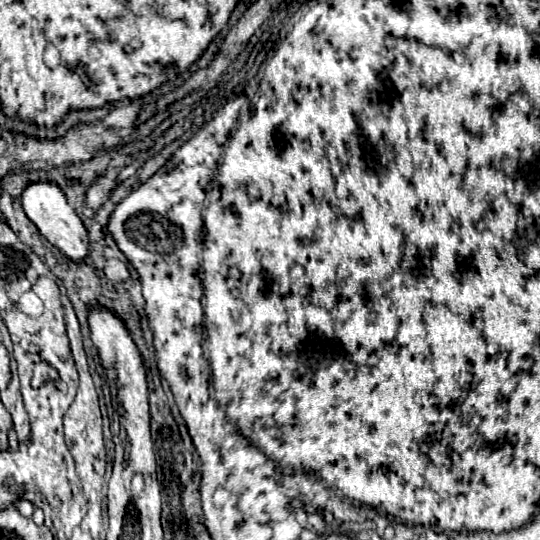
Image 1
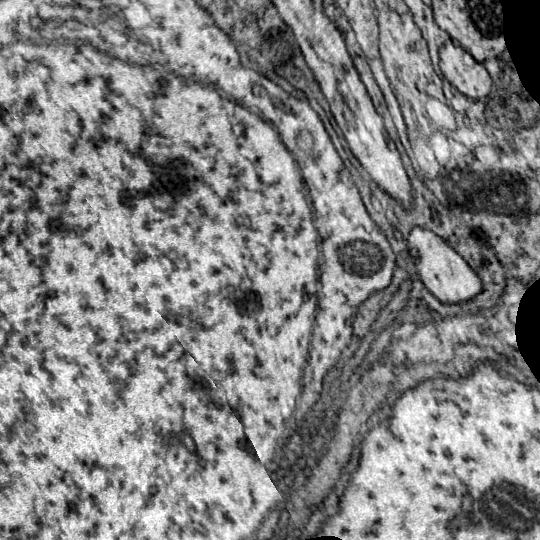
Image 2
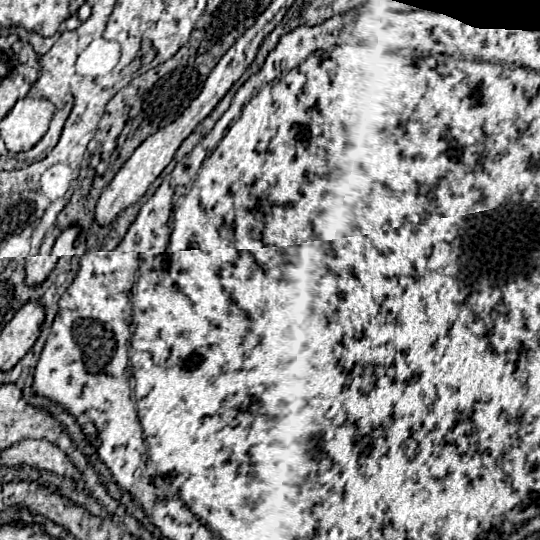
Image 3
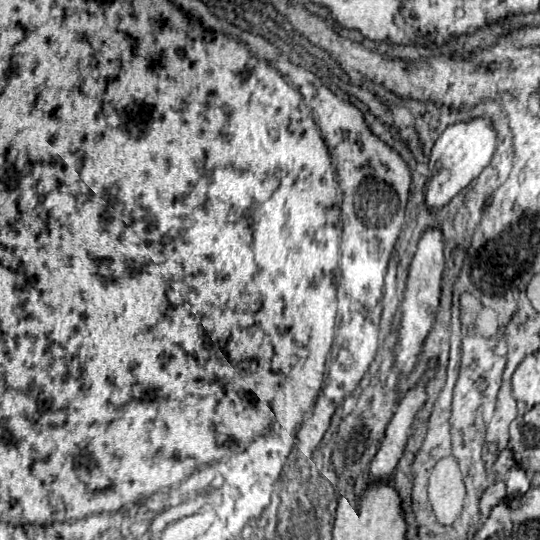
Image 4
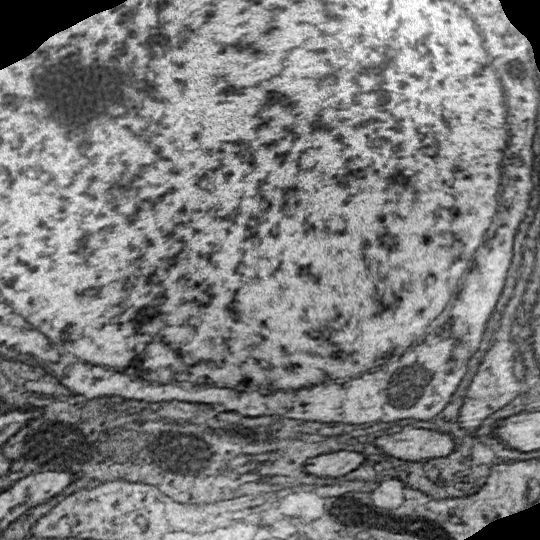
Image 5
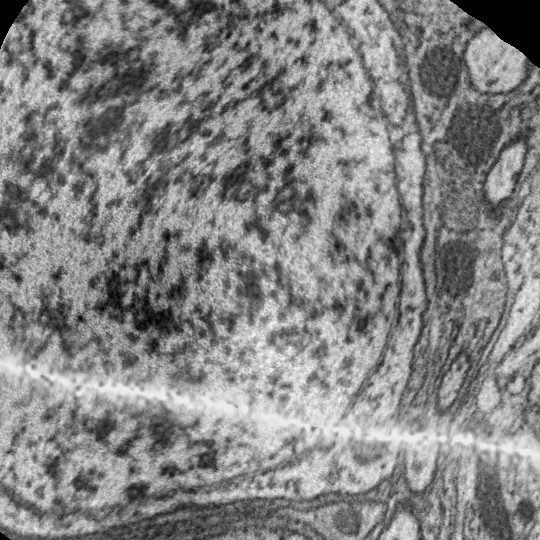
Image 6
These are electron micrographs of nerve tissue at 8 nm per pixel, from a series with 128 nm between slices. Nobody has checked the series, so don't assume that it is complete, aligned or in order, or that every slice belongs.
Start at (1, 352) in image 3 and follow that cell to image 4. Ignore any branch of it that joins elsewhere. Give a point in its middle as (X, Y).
(421, 298)

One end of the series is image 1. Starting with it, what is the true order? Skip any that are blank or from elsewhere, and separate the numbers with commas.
1, 2, 4, 6, 5, 3

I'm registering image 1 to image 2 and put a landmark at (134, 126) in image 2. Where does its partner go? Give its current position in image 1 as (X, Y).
(331, 418)

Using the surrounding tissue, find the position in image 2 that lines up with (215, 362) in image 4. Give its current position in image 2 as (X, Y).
(175, 158)

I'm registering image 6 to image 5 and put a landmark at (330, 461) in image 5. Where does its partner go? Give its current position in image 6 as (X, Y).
(438, 407)

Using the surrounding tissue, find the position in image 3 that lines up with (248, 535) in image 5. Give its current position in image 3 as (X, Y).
(58, 121)

